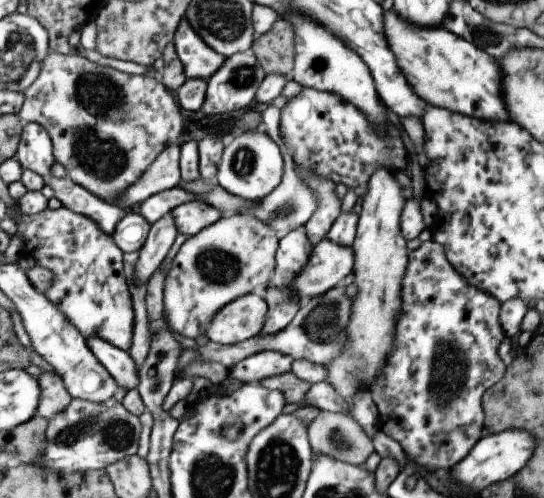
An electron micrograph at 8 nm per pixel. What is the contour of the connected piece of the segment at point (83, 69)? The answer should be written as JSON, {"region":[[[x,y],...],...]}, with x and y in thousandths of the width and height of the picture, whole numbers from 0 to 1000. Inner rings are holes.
{"region":[[[97,100],[86,104],[64,161],[40,187],[42,209],[31,237],[42,249],[74,249],[94,283],[101,325],[119,337],[125,359],[195,408],[248,369],[292,305],[311,289],[325,289],[338,269],[329,211],[296,165],[268,151],[239,151],[182,133],[153,116],[145,102],[123,112]]]}

